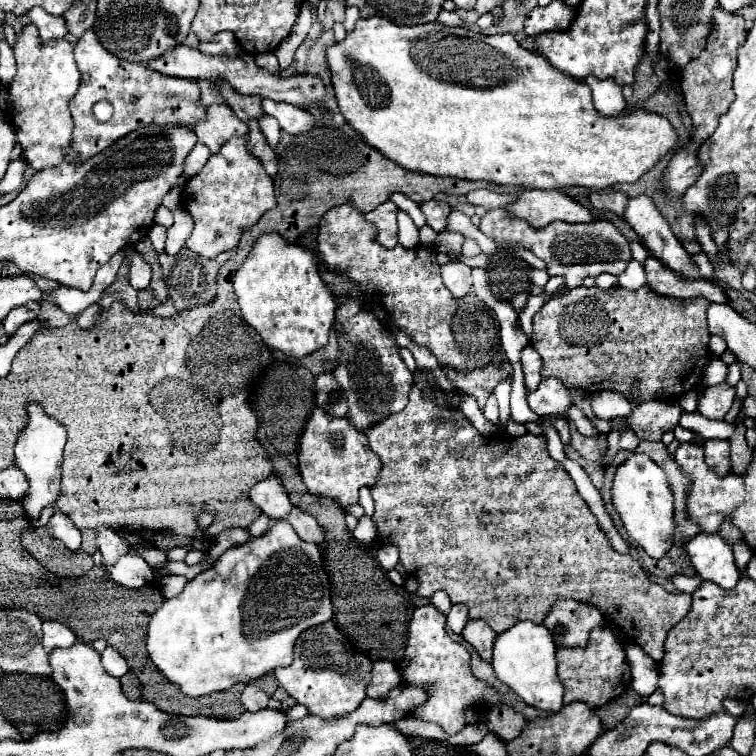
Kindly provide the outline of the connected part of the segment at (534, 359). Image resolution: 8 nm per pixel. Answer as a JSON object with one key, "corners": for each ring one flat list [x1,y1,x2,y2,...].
{"corners":[[532,345,524,347,520,353,520,363,522,363,522,371,524,371,524,385,526,391,534,391,540,383,540,355,536,353,536,349,532,349]]}

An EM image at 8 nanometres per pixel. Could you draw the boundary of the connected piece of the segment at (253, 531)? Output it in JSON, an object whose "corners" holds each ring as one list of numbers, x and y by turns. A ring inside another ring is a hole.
{"corners":[[260,515,250,527,248,527,248,533,250,533,250,539,254,539,254,537,260,537,260,535,264,535,264,531,268,529,268,523,270,523,270,519,268,517,264,517,264,515]]}

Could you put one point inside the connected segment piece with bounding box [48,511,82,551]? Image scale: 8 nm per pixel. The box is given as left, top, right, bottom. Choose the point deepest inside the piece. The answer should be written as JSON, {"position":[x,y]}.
{"position":[61,527]}

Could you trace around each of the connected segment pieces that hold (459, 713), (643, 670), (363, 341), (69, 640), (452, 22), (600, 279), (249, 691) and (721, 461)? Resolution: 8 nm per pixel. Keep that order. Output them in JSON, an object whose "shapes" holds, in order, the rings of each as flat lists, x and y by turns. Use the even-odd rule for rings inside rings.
{"shapes":[[[432,603,422,605,414,611,408,627,408,645,400,663,404,683,424,687,430,691,428,701,416,709,416,717,422,721,434,721,444,727,448,735,460,733,466,727,466,709,480,701,480,707,490,707,500,701,498,691,478,681,470,673,470,653,460,643,446,635,446,615]],[[634,643,626,647,626,659,632,669,632,689,642,697,650,697,658,689,658,663,642,653,642,649]],[[360,307,360,311,346,319,344,323,338,323,338,365,332,371,334,379,346,393,348,413,346,419,360,431,366,433,376,423,384,421,386,417,402,411,408,403,408,389,414,381,414,375,408,371,400,357,400,347,396,339,390,335,384,325,380,325,378,317,374,317,372,311,366,307]],[[44,621,42,631,44,631,42,645,48,655,58,647,72,647,72,643,76,643,76,635,58,621]],[[442,11,438,17,438,23,448,25,448,27,460,27,460,25,464,25,464,19,460,19,454,11]],[[602,273,594,279,594,285,600,287,600,289,612,289,618,285,618,277,616,275,608,275,608,273]],[[252,683,244,687,242,697,240,697,242,705,244,705,248,711,260,711,260,709,266,709,268,699,270,699,270,697,268,697,260,687,256,687,256,685,252,685]],[[708,439,704,443,706,463,714,469,718,477,726,477,730,473,730,443,726,439]]]}

